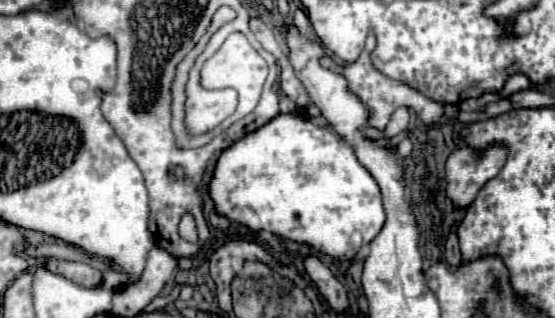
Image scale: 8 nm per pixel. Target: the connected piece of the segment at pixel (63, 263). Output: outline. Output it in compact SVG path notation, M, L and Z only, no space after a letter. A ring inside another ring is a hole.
M50 258L50 260L44 262L44 266L50 272L62 274L64 278L68 278L68 280L84 286L84 288L96 288L102 282L102 270L92 268L88 264L82 264L82 262L68 262L68 260Z

